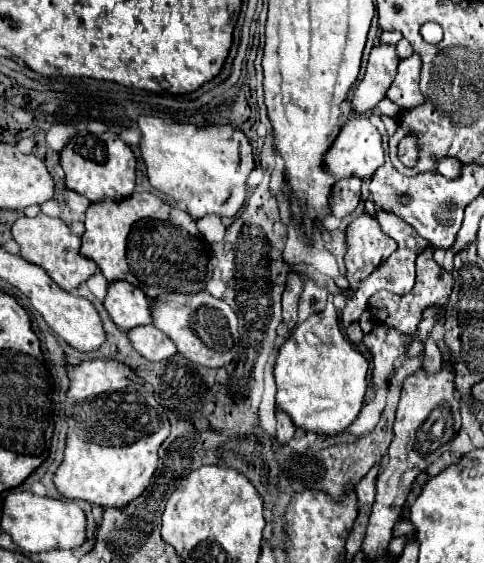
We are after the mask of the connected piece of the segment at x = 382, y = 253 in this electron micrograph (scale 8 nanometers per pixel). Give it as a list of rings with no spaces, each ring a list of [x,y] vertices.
[[[364,212],[346,228],[346,246],[348,250],[344,264],[350,288],[344,290],[344,300],[348,300],[356,292],[360,282],[396,252],[396,240],[382,232],[374,216]]]

